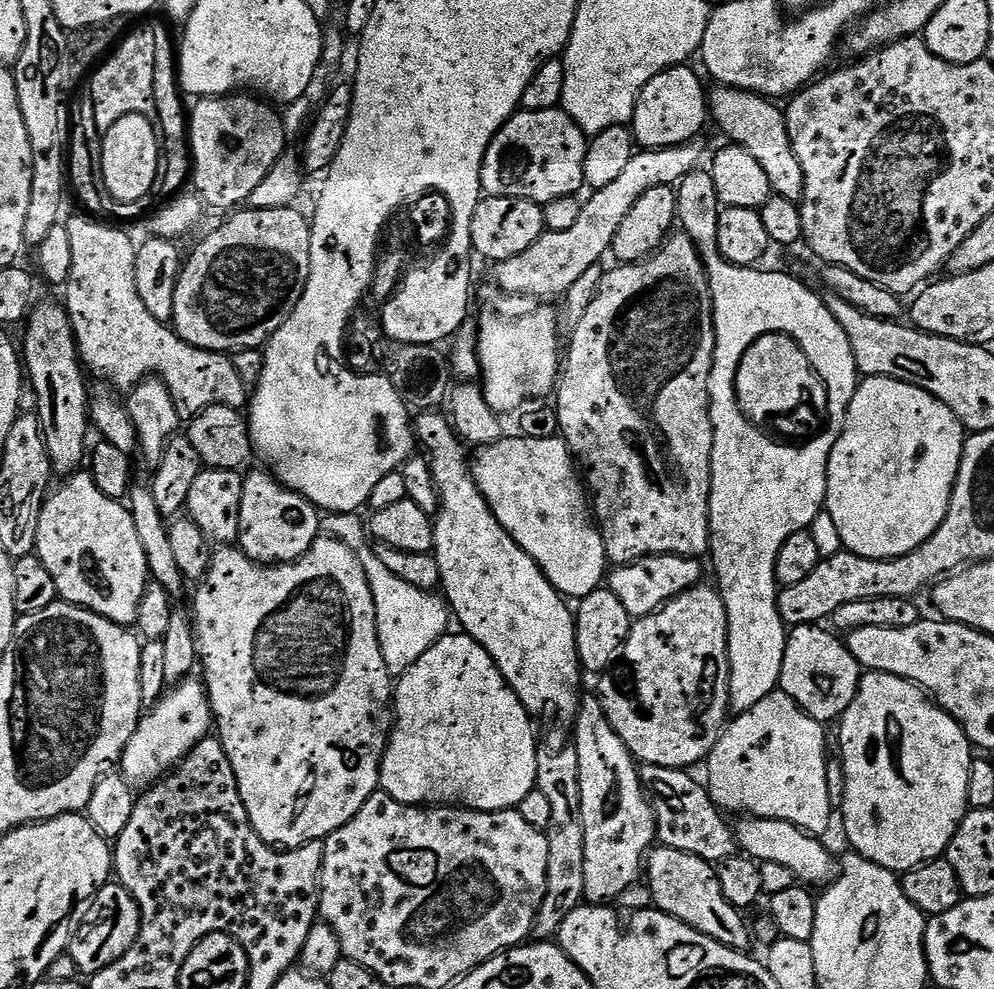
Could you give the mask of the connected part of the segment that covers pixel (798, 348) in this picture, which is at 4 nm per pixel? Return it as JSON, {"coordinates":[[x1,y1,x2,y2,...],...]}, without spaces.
{"coordinates":[[764,330,750,340,734,368,730,394,736,420,744,420,776,448,808,448,830,434,830,384,802,342,788,330]]}

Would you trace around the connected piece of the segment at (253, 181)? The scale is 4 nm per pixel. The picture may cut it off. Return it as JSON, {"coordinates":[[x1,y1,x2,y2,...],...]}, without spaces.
{"coordinates":[[229,94,227,96,205,96,197,99,196,104,190,108,190,180,196,183,194,188,195,195,199,196,201,201,209,209,212,208,228,208,227,210,236,210,241,206,248,204,250,194,254,194,254,190,258,190,258,186,262,182,262,178,266,178,266,174,270,174,270,170,278,162,278,158,284,155,286,145,284,145,284,120,271,108,271,103,265,102,263,99,257,98,252,94]]}

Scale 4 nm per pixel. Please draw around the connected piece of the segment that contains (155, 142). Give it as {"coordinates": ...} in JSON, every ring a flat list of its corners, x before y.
{"coordinates":[[130,114,126,118,118,118,114,126,102,136,102,174,106,178,106,190,110,190,113,201,129,206,135,205,142,194,147,194,150,186,154,186,154,178,158,170,158,154,160,153,160,137,157,125,151,124,144,116]]}

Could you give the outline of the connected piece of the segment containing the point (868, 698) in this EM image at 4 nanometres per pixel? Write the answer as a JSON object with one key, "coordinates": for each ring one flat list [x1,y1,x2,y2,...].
{"coordinates":[[865,671,860,678,854,702,844,712,838,721,840,727,840,756,844,759,844,832,852,843,851,851,855,855,866,858,886,870,903,874,928,864,931,860,941,859,947,853,950,842,964,821,964,816,970,810,968,804,968,787,972,784,972,752,974,745,969,733,965,732,963,723,945,712,939,704,933,702,924,689,912,684,906,678,898,678,894,674]]}

